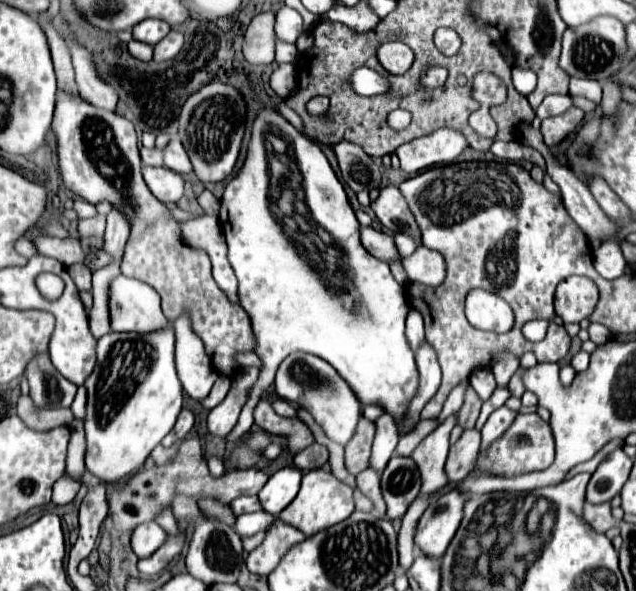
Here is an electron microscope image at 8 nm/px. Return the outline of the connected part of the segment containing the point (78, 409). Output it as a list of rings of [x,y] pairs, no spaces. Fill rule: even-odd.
[[[80,386],[77,389],[77,397],[75,397],[73,405],[71,405],[71,411],[73,411],[75,418],[84,420],[86,415],[86,403],[87,391],[84,386]]]

